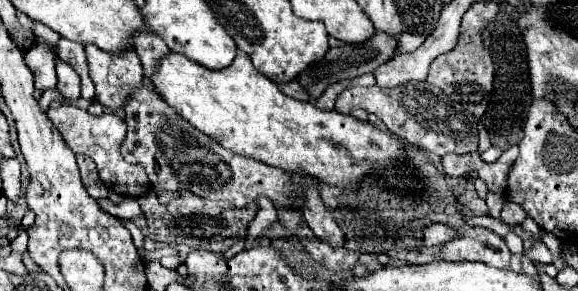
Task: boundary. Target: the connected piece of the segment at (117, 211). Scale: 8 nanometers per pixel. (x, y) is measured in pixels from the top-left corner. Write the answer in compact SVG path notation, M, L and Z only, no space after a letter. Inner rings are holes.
M102 198L102 200L98 200L98 204L102 206L104 212L112 214L114 218L126 218L126 220L132 220L132 218L136 218L136 216L142 214L140 204L138 204L134 198L124 198L122 204L112 204L108 198Z

